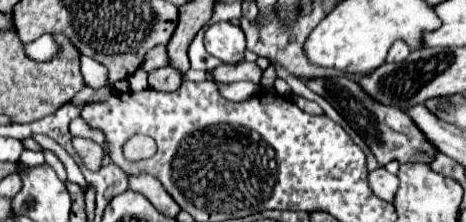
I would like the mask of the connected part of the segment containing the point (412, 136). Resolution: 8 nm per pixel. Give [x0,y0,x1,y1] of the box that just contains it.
[302,76,436,166]

